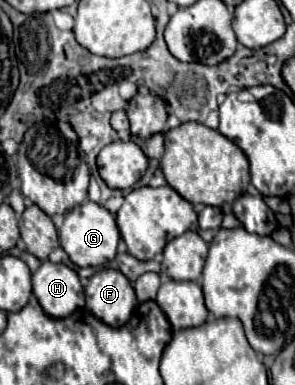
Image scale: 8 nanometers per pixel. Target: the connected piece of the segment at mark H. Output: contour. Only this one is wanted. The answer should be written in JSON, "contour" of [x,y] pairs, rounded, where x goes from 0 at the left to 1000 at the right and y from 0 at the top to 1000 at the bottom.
{"contour":[[[146,678],[112,709],[112,766],[159,818],[214,829],[288,792],[288,761],[268,719],[227,688]]]}

